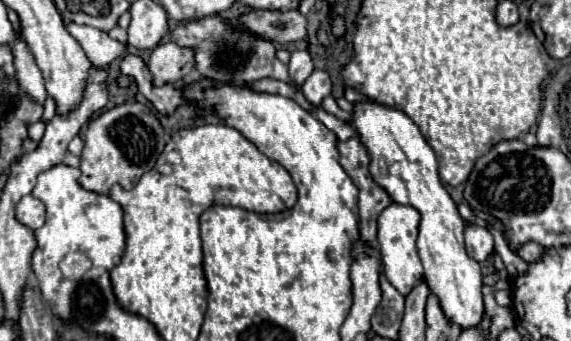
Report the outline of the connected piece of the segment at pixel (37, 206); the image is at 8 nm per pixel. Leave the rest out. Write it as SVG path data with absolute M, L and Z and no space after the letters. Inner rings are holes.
M24 196L16 204L16 220L30 230L36 230L44 224L44 204L34 196Z

